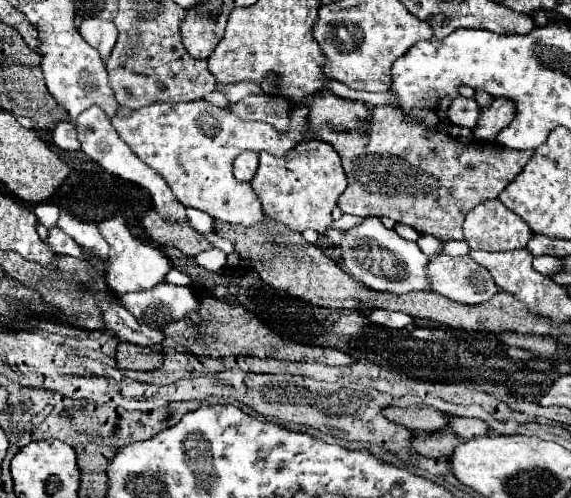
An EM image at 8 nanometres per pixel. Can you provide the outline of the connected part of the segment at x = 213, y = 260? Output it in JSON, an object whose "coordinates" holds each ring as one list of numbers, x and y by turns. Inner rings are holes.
{"coordinates":[[209,249,205,253,199,253,195,257,195,261,199,267,203,267,207,271,219,271,227,263,227,255,221,249]]}

